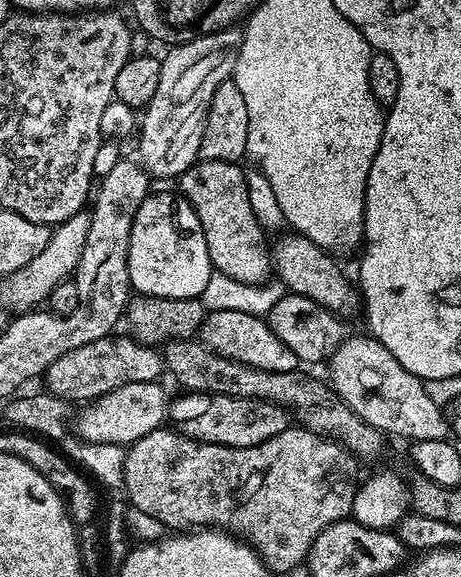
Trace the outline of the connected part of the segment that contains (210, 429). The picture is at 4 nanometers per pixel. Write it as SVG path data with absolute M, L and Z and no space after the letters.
M213 395L207 410L186 418L180 425L180 433L197 442L207 442L217 446L232 448L252 448L256 444L264 444L264 440L272 440L272 436L280 436L280 432L291 429L292 414L285 406L260 400L259 398L237 398L236 396Z

